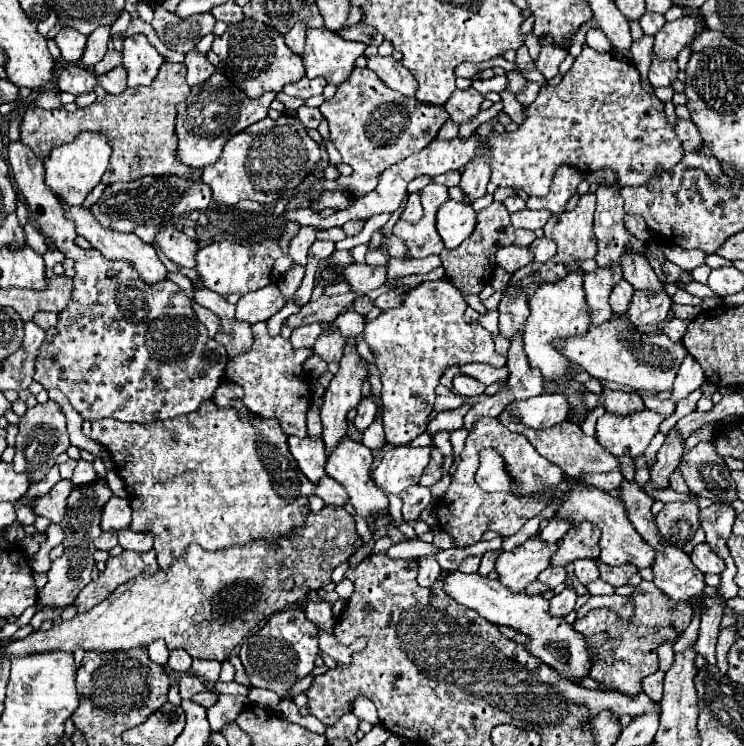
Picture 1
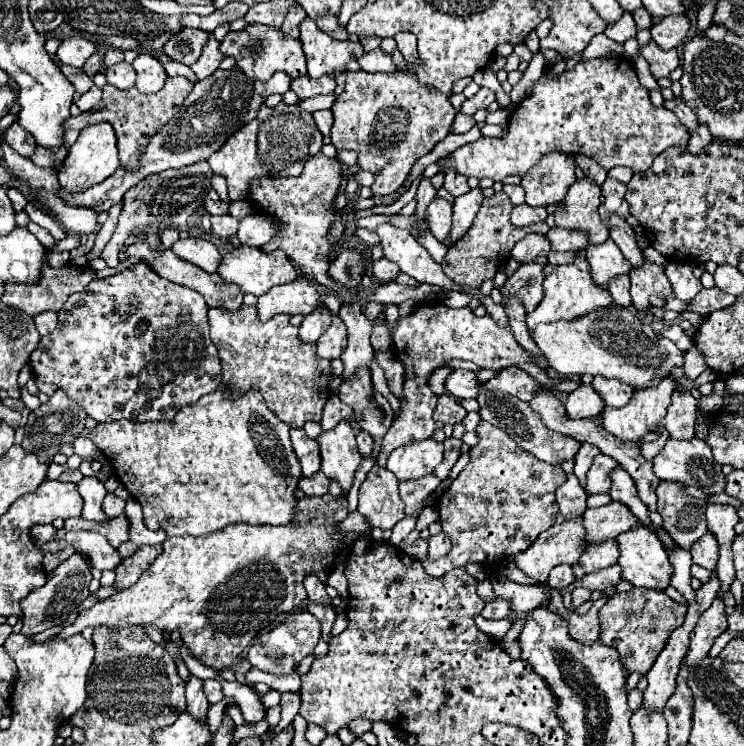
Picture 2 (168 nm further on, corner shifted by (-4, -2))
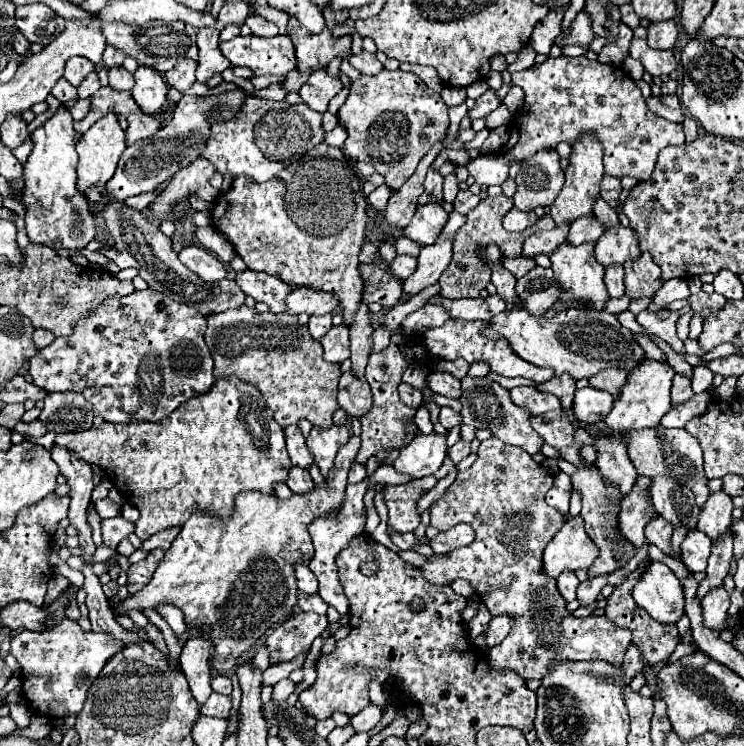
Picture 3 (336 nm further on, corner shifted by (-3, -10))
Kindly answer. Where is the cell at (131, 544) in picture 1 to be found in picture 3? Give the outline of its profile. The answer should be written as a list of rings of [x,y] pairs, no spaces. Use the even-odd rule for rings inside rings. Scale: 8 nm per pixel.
[[[167,528],[167,530],[163,530],[163,532],[159,532],[159,534],[151,536],[151,538],[147,538],[147,540],[143,542],[141,550],[145,550],[145,552],[155,550],[155,548],[163,548],[163,550],[167,550],[167,546],[171,546],[171,542],[175,540],[175,534],[179,534],[179,530],[171,530],[171,528]]]

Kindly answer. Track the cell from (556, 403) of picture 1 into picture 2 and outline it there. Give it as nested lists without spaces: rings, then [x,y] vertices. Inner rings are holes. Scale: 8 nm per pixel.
[[[580,384],[574,392],[570,392],[566,402],[566,414],[568,418],[596,418],[604,410],[604,400],[596,394],[596,390],[590,384]]]

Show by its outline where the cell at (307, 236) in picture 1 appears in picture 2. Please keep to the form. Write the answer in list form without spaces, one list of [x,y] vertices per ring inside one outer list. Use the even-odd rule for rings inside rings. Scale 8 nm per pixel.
[[[334,316],[330,328],[318,340],[318,356],[334,360],[344,352],[344,346],[346,346],[346,326],[338,316]]]

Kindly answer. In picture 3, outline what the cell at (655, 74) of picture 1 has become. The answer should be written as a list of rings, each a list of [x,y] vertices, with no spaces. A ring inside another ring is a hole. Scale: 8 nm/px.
[[[633,38],[629,54],[637,58],[643,64],[645,72],[653,78],[667,78],[677,68],[677,60],[671,50],[653,50],[647,40]]]

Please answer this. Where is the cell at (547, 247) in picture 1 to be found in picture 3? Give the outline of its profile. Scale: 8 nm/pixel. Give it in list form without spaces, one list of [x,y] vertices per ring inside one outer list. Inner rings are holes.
[[[595,216],[593,218],[581,218],[581,220],[575,220],[571,224],[569,234],[567,234],[567,244],[579,246],[579,244],[585,244],[585,242],[597,242],[603,232],[605,230]]]

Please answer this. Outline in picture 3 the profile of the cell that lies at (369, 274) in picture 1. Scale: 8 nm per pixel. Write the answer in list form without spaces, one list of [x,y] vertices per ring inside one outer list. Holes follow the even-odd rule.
[[[397,256],[397,258],[389,264],[389,270],[393,272],[395,278],[405,280],[407,276],[411,276],[411,274],[415,272],[415,262],[417,262],[417,258],[413,258],[413,256]]]

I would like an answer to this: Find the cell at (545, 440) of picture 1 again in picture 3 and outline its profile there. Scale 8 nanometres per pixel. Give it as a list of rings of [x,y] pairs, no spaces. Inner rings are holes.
[[[465,376],[461,380],[461,386],[463,386],[463,398],[459,400],[463,404],[463,410],[461,410],[463,424],[475,426],[475,428],[487,428],[495,438],[503,440],[505,444],[519,446],[531,456],[541,452],[541,446],[545,444],[545,440],[533,430],[531,414],[527,414],[527,410],[519,410],[519,406],[511,402],[509,390],[505,390],[503,386],[499,386],[489,378],[471,378],[471,376]]]

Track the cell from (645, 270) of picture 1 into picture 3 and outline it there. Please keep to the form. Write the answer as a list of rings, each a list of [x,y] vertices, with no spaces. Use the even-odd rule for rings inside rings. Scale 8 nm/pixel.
[[[597,198],[595,216],[597,216],[599,222],[605,226],[605,230],[619,226],[619,216],[617,216],[617,212],[615,212],[611,206],[607,206],[607,202],[603,202],[601,198]]]

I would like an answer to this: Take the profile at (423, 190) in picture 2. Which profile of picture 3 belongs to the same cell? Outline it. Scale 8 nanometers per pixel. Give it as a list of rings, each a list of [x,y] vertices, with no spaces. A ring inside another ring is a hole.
[[[429,170],[427,178],[425,178],[425,194],[431,194],[433,198],[443,198],[441,194],[441,184],[443,184],[443,176],[437,170]]]

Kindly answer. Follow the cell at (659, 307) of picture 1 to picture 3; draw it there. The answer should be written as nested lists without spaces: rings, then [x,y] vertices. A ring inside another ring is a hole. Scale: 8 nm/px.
[[[643,252],[637,262],[627,262],[625,266],[625,294],[631,300],[649,296],[653,298],[663,286],[661,268],[653,262],[653,258]]]

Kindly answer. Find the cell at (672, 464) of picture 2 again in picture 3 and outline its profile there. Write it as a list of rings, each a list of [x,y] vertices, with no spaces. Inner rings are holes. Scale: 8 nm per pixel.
[[[659,424],[651,430],[631,430],[631,432],[627,432],[627,436],[631,438],[627,452],[639,474],[643,474],[651,480],[655,476],[675,478],[675,482],[689,486],[693,490],[699,506],[705,504],[705,500],[711,494],[709,486],[707,486],[709,480],[703,470],[703,450],[701,450],[699,442],[695,438],[691,438],[691,434],[687,434],[683,428],[663,428]]]

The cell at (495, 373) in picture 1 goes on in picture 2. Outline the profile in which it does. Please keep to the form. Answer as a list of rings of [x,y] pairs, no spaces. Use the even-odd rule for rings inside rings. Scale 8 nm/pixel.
[[[514,366],[500,370],[496,378],[486,382],[486,388],[512,394],[512,396],[520,398],[522,402],[532,400],[532,394],[536,394],[536,390],[540,390],[540,386],[524,370],[518,370]]]

